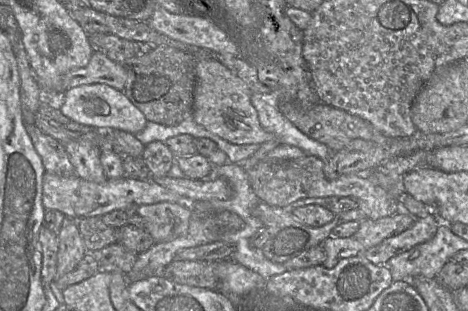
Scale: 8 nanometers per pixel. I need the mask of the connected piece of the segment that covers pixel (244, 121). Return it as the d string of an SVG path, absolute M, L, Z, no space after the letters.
M217 59L197 60L192 116L208 131L236 145L273 140L274 136L261 126L250 95L245 82Z

